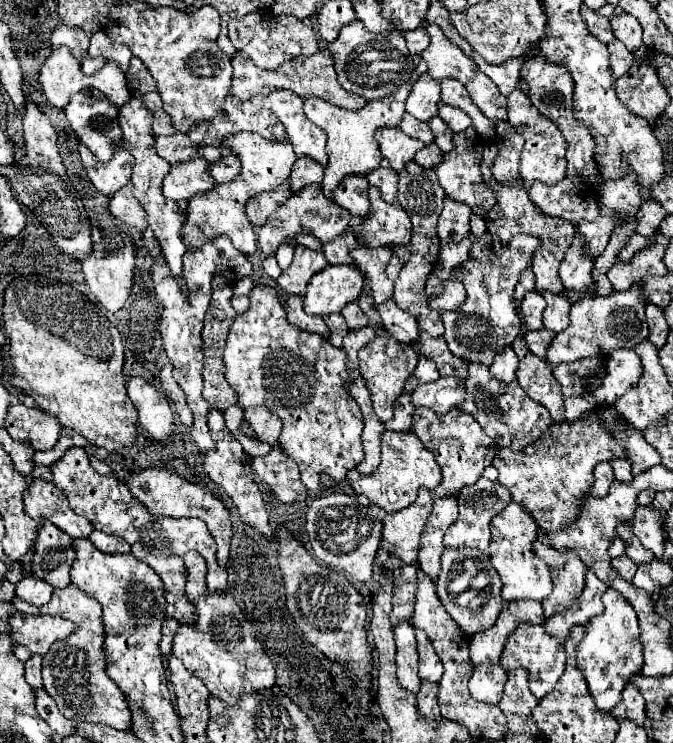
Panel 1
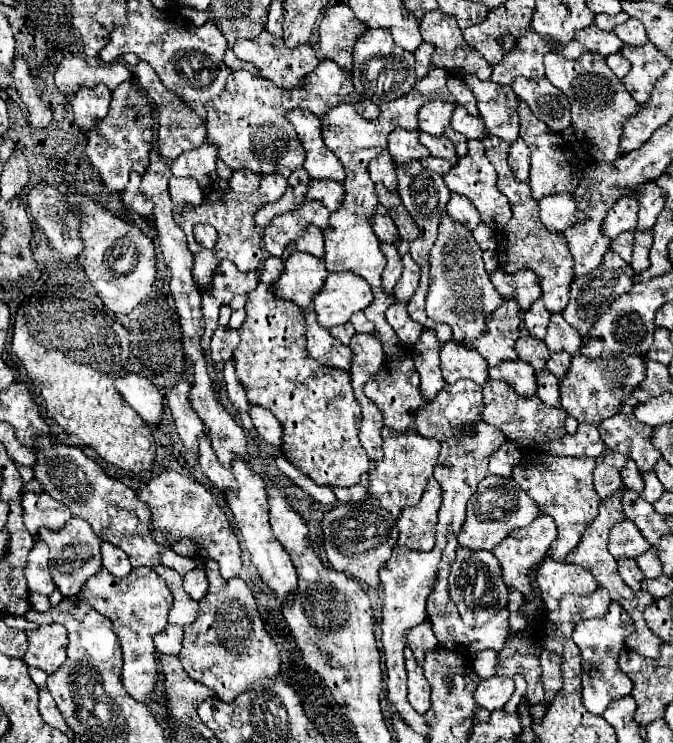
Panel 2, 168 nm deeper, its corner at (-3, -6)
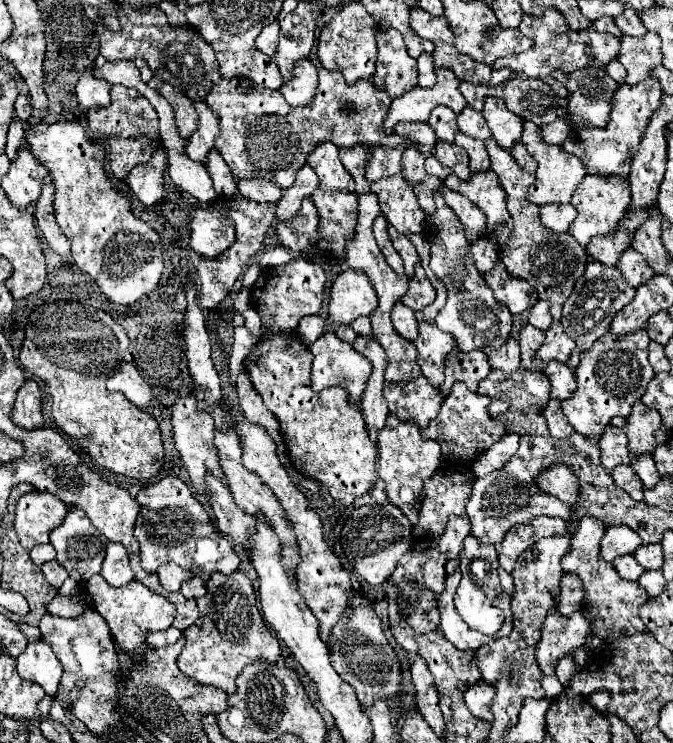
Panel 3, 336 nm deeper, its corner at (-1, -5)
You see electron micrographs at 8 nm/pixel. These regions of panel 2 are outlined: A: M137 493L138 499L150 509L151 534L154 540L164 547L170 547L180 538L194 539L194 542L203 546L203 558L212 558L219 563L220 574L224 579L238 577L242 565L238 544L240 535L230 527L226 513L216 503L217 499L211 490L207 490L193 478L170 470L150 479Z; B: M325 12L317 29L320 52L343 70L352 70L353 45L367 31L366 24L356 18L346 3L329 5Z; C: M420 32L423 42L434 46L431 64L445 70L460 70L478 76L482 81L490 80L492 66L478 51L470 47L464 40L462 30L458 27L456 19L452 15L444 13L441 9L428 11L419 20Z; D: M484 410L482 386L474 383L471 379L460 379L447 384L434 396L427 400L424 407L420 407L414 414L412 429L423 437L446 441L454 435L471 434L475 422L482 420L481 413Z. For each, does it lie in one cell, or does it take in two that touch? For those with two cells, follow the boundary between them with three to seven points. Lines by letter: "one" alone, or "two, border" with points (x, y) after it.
A: one
B: one
C: one
D: one

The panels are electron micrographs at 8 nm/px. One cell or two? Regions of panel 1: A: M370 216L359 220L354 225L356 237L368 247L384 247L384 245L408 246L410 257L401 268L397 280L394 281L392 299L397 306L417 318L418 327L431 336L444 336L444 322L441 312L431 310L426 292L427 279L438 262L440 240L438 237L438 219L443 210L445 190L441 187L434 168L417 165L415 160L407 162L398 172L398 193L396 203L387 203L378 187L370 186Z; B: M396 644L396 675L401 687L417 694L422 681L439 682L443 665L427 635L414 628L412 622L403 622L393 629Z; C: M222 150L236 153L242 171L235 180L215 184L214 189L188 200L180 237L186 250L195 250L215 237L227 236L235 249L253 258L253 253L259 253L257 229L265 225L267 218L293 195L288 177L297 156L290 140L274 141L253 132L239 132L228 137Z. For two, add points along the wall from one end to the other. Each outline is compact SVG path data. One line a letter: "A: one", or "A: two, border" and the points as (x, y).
A: two, border (398, 201), (410, 219), (411, 236), (408, 245)
B: two, border (416, 628), (414, 635), (417, 653), (417, 673), (422, 680)
C: two, border (287, 180), (277, 188), (256, 193), (246, 201), (246, 216), (256, 229)

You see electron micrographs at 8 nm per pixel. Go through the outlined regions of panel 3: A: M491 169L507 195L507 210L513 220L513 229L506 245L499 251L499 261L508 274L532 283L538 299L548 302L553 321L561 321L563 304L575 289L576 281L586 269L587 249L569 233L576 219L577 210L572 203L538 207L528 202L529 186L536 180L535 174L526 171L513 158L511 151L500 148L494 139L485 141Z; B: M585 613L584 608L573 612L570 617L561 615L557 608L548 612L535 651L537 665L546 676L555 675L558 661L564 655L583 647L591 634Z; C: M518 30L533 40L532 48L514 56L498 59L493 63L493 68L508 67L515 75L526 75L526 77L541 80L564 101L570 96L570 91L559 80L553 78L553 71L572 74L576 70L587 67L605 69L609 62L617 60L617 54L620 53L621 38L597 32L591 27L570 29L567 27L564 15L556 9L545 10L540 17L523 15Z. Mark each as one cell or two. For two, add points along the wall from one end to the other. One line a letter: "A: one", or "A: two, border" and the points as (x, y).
A: two, border (539, 207), (540, 220), (546, 227), (556, 232), (568, 233)
B: one
C: one

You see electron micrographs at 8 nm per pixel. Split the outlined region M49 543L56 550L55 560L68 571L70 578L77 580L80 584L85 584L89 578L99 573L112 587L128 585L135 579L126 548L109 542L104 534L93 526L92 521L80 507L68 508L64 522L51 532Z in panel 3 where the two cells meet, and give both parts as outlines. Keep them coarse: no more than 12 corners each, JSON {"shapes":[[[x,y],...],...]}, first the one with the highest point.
{"shapes":[[[82,508],[51,532],[55,560],[85,584],[109,541]],[[109,542],[100,575],[112,587],[135,579],[124,546]]]}

